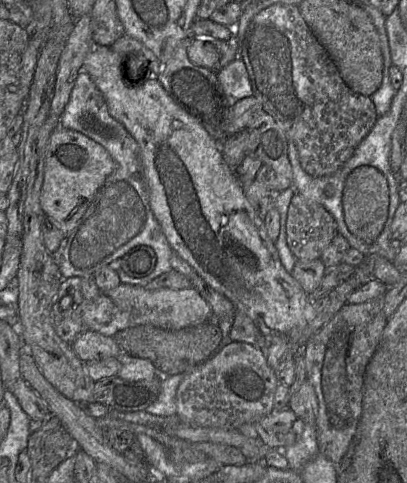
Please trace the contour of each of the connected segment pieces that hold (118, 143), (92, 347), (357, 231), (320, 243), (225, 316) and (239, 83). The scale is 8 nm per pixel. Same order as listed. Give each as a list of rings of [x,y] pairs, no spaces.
[[[84,70],[76,78],[70,100],[60,118],[60,126],[83,133],[102,145],[116,165],[78,225],[63,239],[62,248],[55,253],[55,262],[63,278],[93,276],[104,266],[114,267],[115,260],[137,246],[148,246],[154,250],[155,269],[147,277],[132,277],[122,269],[116,269],[121,283],[145,286],[154,278],[171,271],[170,258],[174,251],[150,207],[138,144],[125,127],[110,115],[104,96]]]
[[[85,329],[73,341],[72,347],[77,356],[85,363],[110,357],[118,358],[123,351],[113,336]]]
[[[361,165],[348,174],[342,192],[342,205],[346,224],[354,235],[366,242],[375,241],[387,221],[389,203],[387,178],[376,167]]]
[[[298,192],[293,195],[286,219],[286,240],[297,260],[321,258],[337,233],[337,222],[324,206]]]
[[[198,274],[190,281],[192,286],[211,306],[212,317],[219,323],[223,331],[223,345],[225,345],[230,326],[236,314],[236,309],[233,303],[223,294],[214,290]]]
[[[241,57],[218,71],[218,79],[231,107],[239,100],[253,95],[248,71]]]

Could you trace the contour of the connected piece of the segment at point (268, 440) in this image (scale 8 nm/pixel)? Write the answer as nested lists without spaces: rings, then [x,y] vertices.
[[[290,408],[274,410],[254,425],[259,438],[274,449],[292,446],[301,434],[305,422]]]

